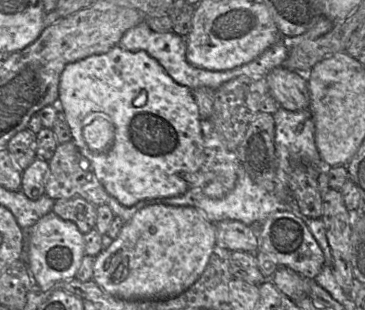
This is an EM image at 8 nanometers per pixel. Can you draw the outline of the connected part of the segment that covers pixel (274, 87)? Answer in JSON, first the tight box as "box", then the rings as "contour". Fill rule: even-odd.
{"box":[265,65,310,110],"contour":[[[284,65],[274,68],[265,76],[269,95],[286,110],[310,109],[310,92],[306,75],[299,74]]]}

